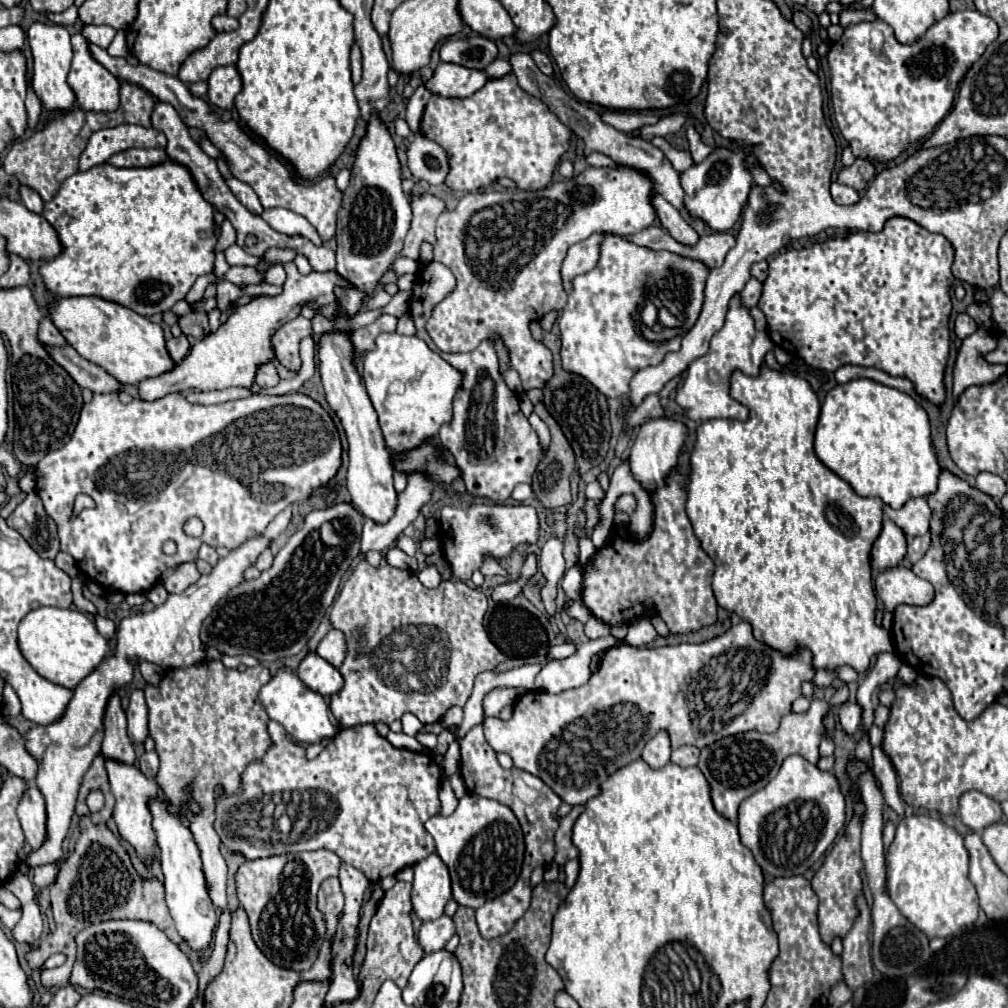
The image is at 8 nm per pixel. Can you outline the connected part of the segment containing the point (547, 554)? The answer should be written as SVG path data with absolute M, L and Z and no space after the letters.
M553 535L545 541L541 549L541 561L539 571L545 577L545 585L541 587L541 601L549 615L555 615L555 597L557 597L557 585L565 573L565 561L563 561L563 543L565 539L559 535Z

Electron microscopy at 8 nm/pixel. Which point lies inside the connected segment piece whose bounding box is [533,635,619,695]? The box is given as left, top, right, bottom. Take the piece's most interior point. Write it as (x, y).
(557, 676)

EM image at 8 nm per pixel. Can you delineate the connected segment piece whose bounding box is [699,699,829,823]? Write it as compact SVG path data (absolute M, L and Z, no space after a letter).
M813 699L811 709L807 713L785 715L785 719L781 719L781 727L771 735L747 731L747 733L739 733L733 737L725 737L725 739L701 749L699 769L703 771L703 775L707 777L707 781L711 785L713 805L715 805L717 813L727 817L731 823L737 823L739 805L749 795L763 789L777 775L783 759L787 759L789 755L801 755L809 763L817 763L819 761L819 743L825 733L823 719L825 719L827 711L829 711L829 703L825 699Z

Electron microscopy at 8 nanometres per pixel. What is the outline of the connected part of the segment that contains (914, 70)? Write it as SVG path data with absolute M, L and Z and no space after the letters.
M969 9L949 13L913 45L899 43L893 35L893 29L881 19L849 25L843 37L831 47L827 59L831 67L831 99L835 119L853 155L861 159L887 163L899 157L909 145L931 135L933 129L953 107L959 81L965 77L971 65L983 55L987 45L997 39L997 35L999 27L991 17L985 17L979 11Z

